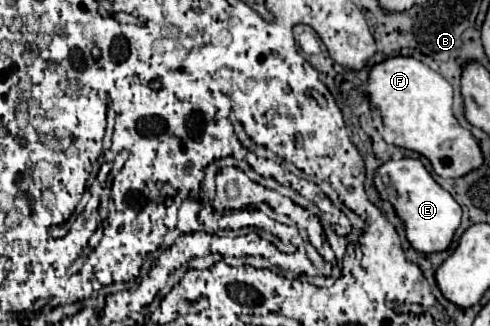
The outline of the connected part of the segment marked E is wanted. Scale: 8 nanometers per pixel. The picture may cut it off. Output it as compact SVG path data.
M401 158L381 164L375 170L373 186L381 200L391 202L397 216L401 216L405 224L405 238L417 252L431 254L449 248L453 234L461 222L461 206L433 180L433 176L417 158Z

